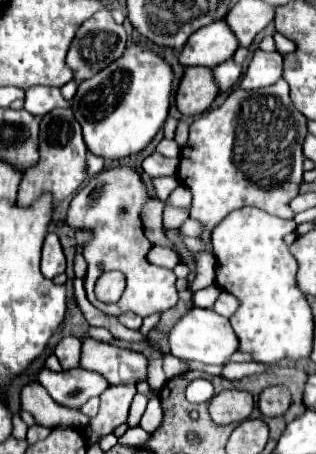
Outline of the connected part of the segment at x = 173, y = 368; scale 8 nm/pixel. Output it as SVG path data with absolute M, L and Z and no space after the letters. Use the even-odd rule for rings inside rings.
M164 355L163 357L163 371L167 380L181 374L182 372L188 371L188 365L186 362L172 356Z

